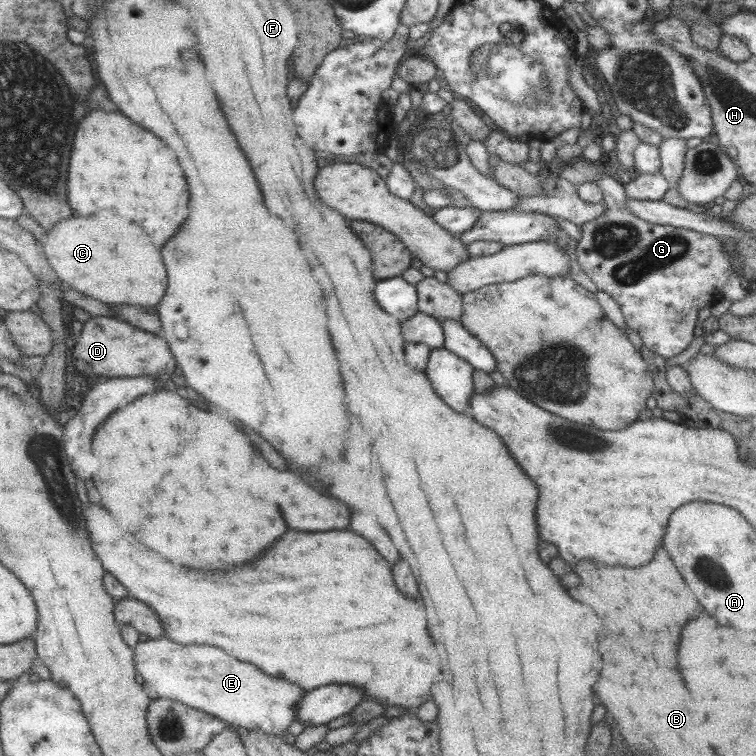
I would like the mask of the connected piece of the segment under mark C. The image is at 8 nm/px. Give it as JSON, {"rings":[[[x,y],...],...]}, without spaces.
{"rings":[[[97,210],[91,216],[71,216],[57,221],[46,231],[42,251],[46,261],[61,283],[85,296],[105,304],[128,304],[154,307],[167,287],[165,268],[159,250],[153,248],[147,234],[127,218],[117,216],[113,210]]]}

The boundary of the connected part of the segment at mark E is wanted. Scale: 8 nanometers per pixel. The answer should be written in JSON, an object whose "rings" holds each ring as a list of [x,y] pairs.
{"rings":[[[161,637],[138,642],[132,648],[132,657],[142,691],[150,700],[159,697],[181,702],[220,718],[231,728],[284,734],[294,721],[297,703],[304,697],[303,693],[306,693],[296,684],[269,678],[255,666],[235,660],[215,646],[183,646]]]}

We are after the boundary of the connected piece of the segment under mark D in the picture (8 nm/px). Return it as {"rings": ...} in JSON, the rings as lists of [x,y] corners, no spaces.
{"rings":[[[92,316],[71,346],[71,362],[79,372],[105,377],[155,377],[165,380],[173,374],[175,359],[159,334],[145,332],[115,317]]]}

